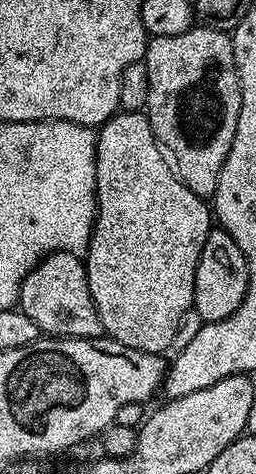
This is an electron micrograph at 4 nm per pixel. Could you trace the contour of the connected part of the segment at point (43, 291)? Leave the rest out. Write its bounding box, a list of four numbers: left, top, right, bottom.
[17,251,103,339]

